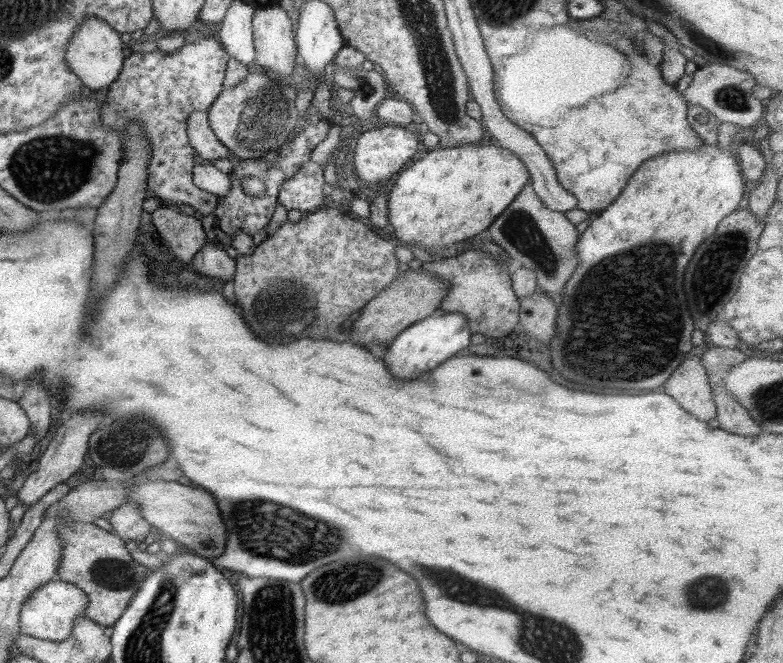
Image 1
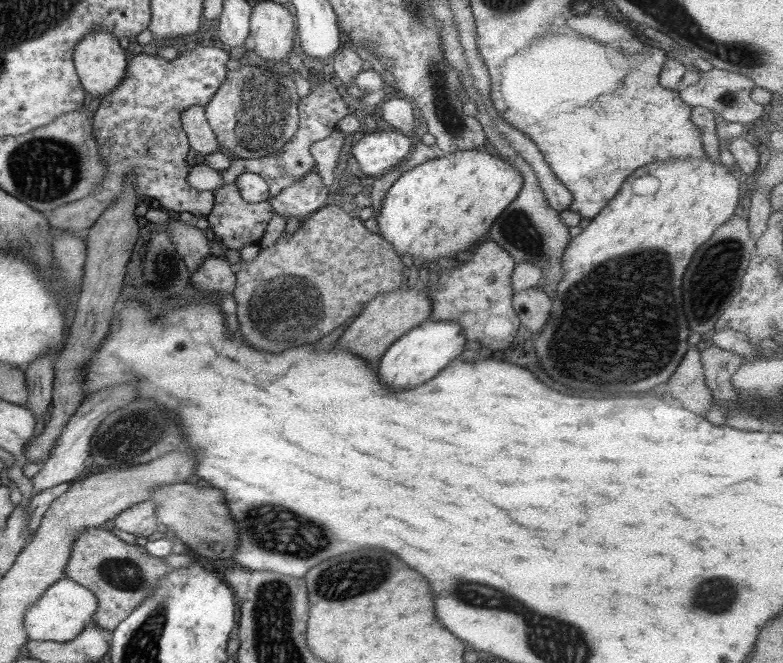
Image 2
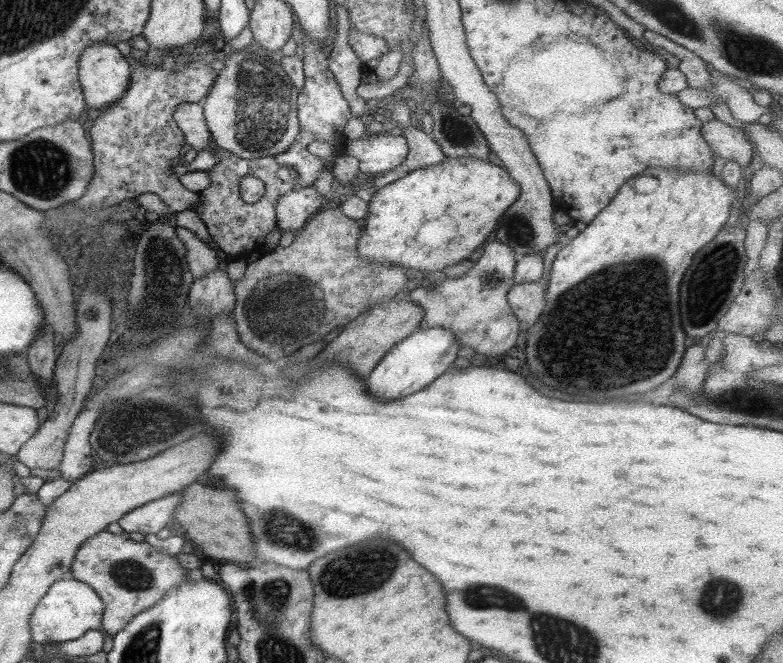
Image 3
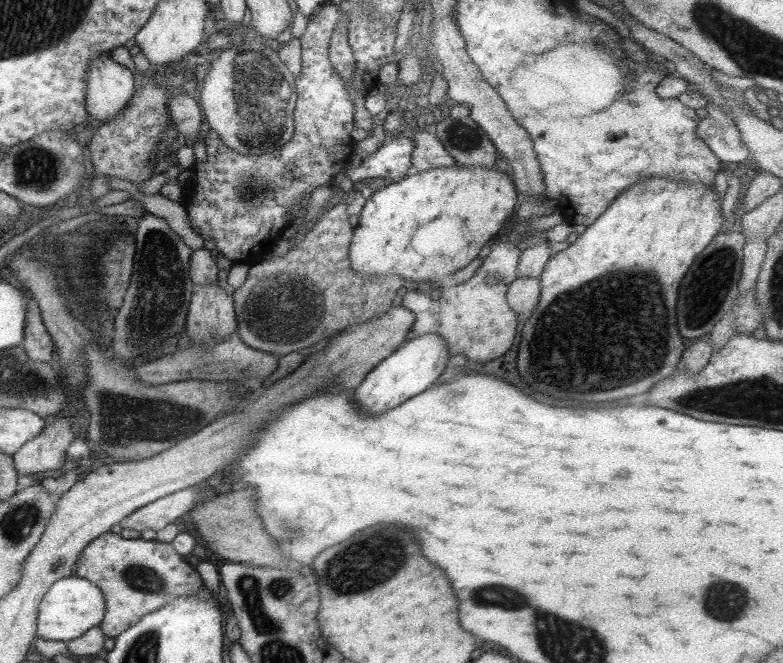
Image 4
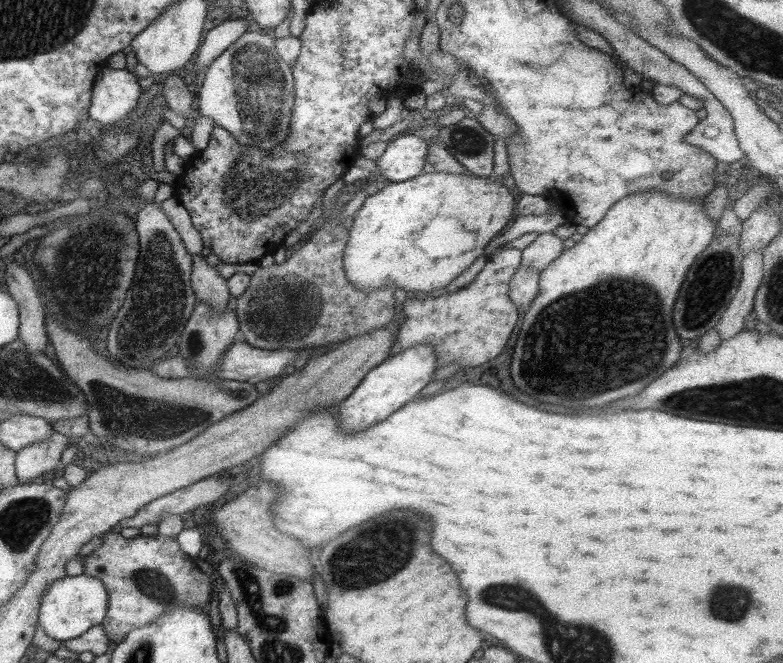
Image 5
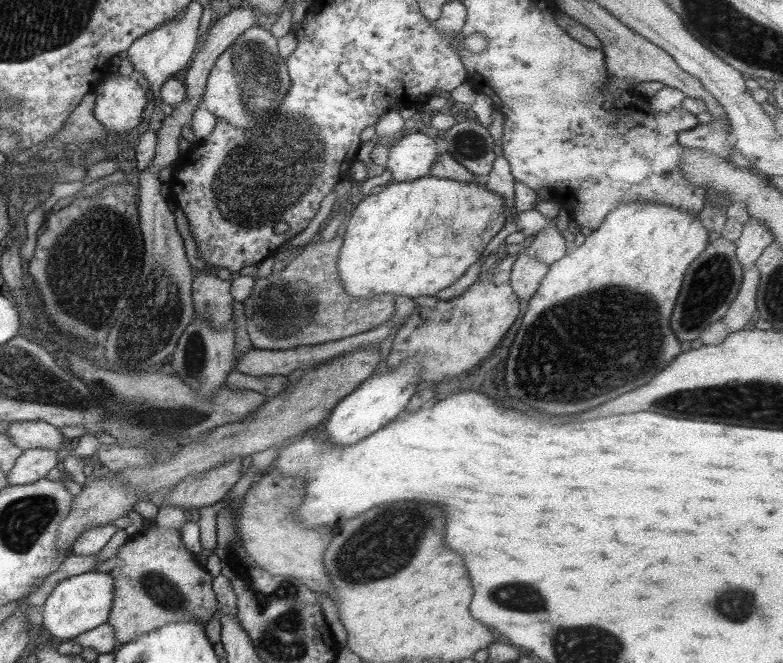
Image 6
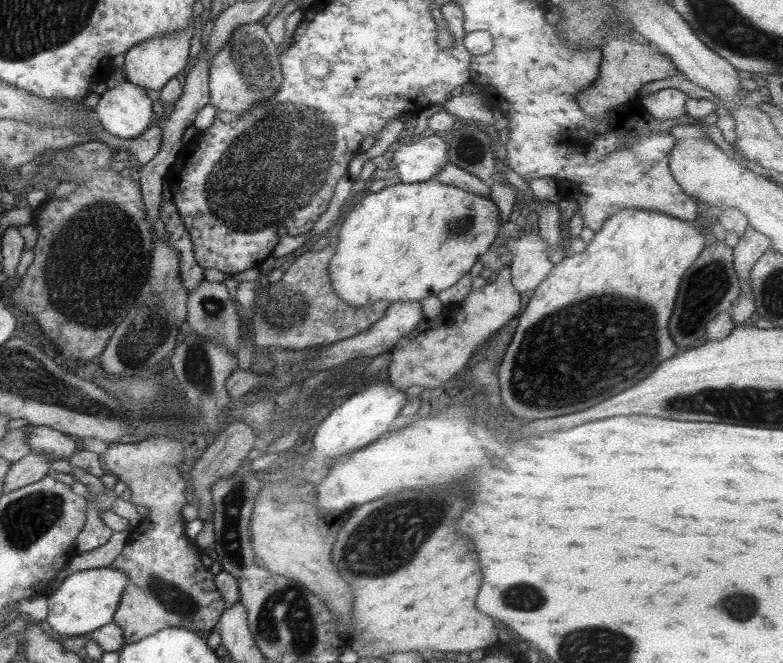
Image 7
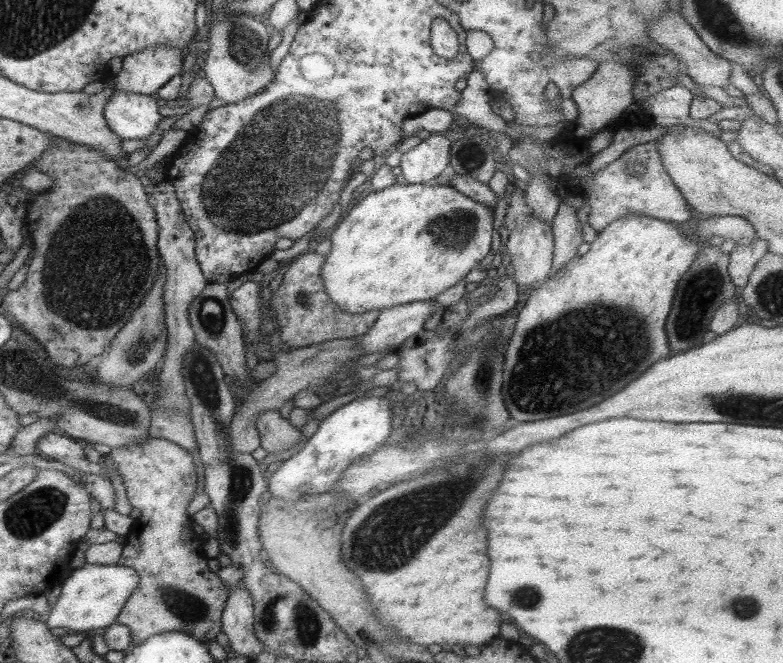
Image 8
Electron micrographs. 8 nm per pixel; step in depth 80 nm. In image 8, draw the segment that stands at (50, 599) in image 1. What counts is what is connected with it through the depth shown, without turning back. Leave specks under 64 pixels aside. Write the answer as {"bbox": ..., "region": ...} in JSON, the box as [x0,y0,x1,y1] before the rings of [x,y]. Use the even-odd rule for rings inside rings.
{"bbox":[46,563,138,633],"region":[[[87,563],[75,568],[61,582],[60,595],[48,614],[46,627],[48,629],[68,628],[69,633],[82,632],[92,628],[105,629],[116,622],[117,615],[137,585],[138,576],[128,566]]]}

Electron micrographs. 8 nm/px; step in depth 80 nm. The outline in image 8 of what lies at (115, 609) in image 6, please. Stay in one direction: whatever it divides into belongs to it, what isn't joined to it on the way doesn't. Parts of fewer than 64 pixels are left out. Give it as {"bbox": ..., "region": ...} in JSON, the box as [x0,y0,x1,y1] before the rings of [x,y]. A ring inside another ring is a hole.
{"bbox":[104,437,229,646],"region":[[[150,437],[139,444],[113,448],[104,460],[112,464],[121,477],[129,504],[140,511],[137,518],[138,539],[136,542],[124,542],[117,562],[136,572],[138,585],[117,615],[116,623],[130,630],[131,646],[143,644],[147,637],[155,633],[171,631],[186,633],[187,636],[204,643],[221,640],[220,618],[229,590],[221,583],[217,574],[207,568],[207,557],[202,549],[205,543],[194,533],[193,521],[186,511],[190,500],[196,494],[197,476],[192,454],[169,440]]]}

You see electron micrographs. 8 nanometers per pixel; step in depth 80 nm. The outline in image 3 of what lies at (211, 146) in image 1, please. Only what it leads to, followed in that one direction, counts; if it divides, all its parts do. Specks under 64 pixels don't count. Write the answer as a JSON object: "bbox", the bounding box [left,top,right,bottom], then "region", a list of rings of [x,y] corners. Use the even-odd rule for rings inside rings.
{"bbox":[172,102,211,150],"region":[[[182,102],[173,109],[172,117],[179,133],[184,136],[186,146],[195,150],[209,150],[211,146],[210,132],[202,113],[201,102]]]}

